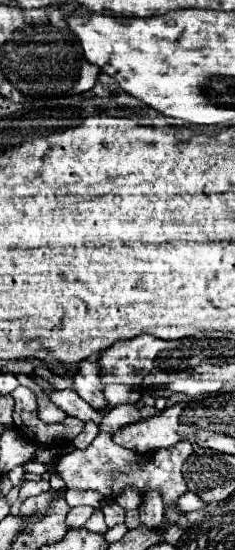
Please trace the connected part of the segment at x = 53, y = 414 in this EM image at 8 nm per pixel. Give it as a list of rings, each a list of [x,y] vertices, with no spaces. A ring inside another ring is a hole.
[[[34,389],[34,395],[36,395],[36,403],[38,403],[38,417],[44,423],[60,423],[60,421],[64,421],[68,417],[62,409],[58,409],[50,401],[50,397],[42,389]]]

